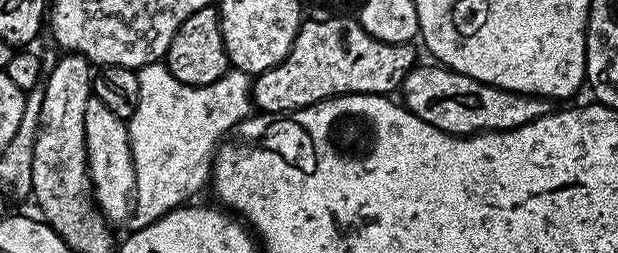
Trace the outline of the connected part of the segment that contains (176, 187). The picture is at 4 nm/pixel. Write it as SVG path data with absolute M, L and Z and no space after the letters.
M156 63L154 65L145 65L138 70L139 86L141 87L141 99L137 103L137 111L130 119L129 132L131 134L131 158L135 164L135 191L133 194L133 215L128 216L125 225L128 230L134 231L149 227L149 223L153 223L157 219L161 219L170 209L178 209L184 203L190 202L191 197L203 184L210 182L213 177L213 158L216 156L217 150L220 148L223 136L234 127L235 124L246 122L249 114L253 109L251 100L251 83L252 78L248 74L243 73L240 69L228 68L227 74L221 79L217 79L212 85L186 85L177 79L173 79L173 75L167 70L166 64Z

